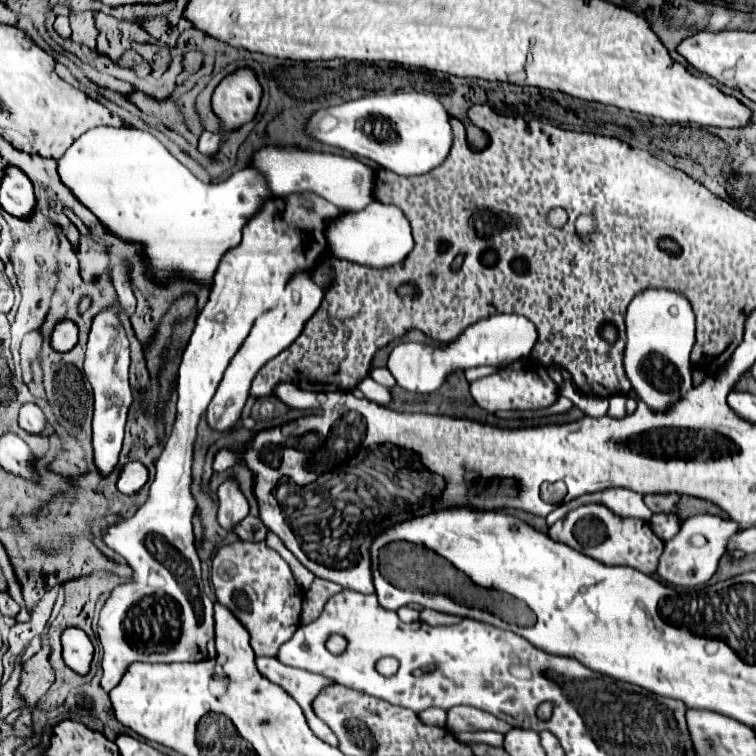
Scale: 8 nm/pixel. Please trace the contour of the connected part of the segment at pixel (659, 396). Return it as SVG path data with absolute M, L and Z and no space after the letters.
M649 288L639 292L627 308L625 372L637 396L651 410L665 410L691 386L691 348L695 344L695 314L691 302L669 288Z

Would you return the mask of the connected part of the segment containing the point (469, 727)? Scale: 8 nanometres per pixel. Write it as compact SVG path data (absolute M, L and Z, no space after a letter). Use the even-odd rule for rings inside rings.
M455 706L449 712L449 720L447 720L447 728L457 734L457 732L477 732L477 730L493 730L493 732L501 732L507 734L513 726L495 718L489 712L481 712L477 708L471 706Z

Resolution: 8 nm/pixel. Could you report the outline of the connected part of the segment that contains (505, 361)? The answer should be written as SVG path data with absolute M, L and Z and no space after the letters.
M497 314L469 326L469 330L465 330L447 348L433 348L419 342L397 344L389 354L389 370L401 388L417 394L429 394L441 386L441 378L455 370L467 370L471 366L503 368L515 360L527 358L535 342L537 330L527 318L515 314Z

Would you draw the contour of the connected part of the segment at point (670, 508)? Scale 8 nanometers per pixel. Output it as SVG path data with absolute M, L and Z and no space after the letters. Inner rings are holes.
M649 494L643 500L651 512L655 512L655 514L665 512L667 514L667 512L677 512L679 496L677 494Z

